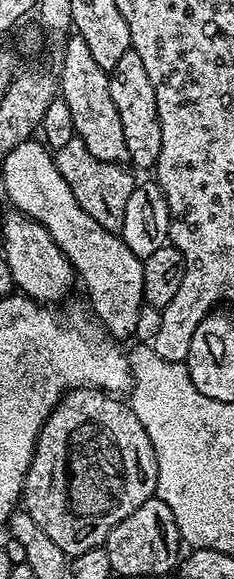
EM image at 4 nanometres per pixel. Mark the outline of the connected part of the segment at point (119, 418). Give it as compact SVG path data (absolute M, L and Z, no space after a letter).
M86 387L68 389L59 401L59 406L52 411L47 422L41 427L33 451L33 459L23 477L22 508L33 519L33 523L37 523L37 527L41 527L41 531L45 531L45 535L49 535L49 539L53 539L53 543L57 543L57 547L61 547L61 551L71 559L81 556L82 553L90 549L100 548L106 542L109 531L113 531L113 527L117 523L121 523L121 519L125 519L125 515L133 515L133 511L137 511L137 507L141 507L141 503L145 503L150 497L156 496L157 455L153 451L153 443L149 439L145 427L141 427L141 419L137 419L137 415L132 411L130 404L126 400L119 400L123 399L104 393L102 389Z

